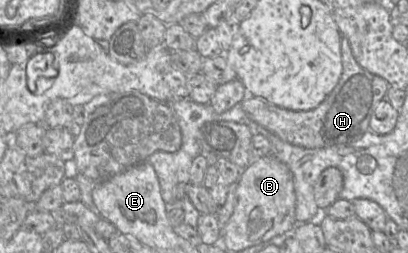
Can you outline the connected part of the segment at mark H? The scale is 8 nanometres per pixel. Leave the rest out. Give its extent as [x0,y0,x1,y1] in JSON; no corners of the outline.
[241,37,390,149]

